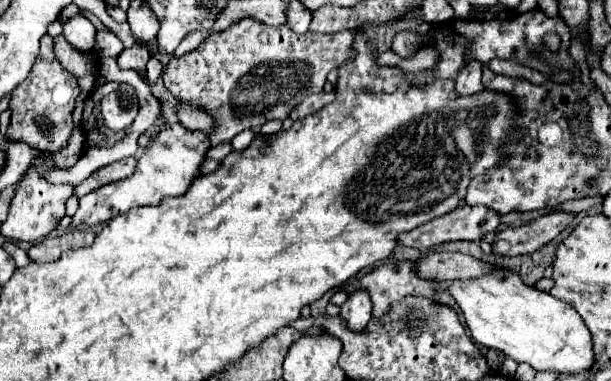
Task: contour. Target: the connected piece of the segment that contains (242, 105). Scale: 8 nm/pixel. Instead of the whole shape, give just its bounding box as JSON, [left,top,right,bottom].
[163,16,353,146]

